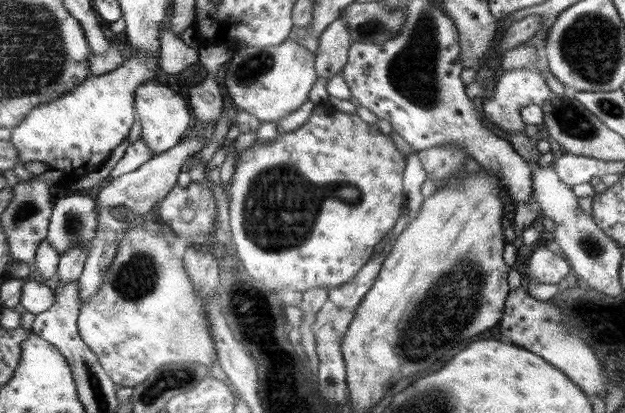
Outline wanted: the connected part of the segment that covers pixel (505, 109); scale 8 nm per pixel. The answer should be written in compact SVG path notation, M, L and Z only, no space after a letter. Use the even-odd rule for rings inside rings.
M512 70L506 71L498 79L494 95L490 98L485 98L478 102L480 112L486 119L490 120L492 125L498 127L505 132L522 132L525 129L525 123L520 115L520 110L526 105L539 105L550 101L554 97L554 93L548 88L546 80L539 70Z

